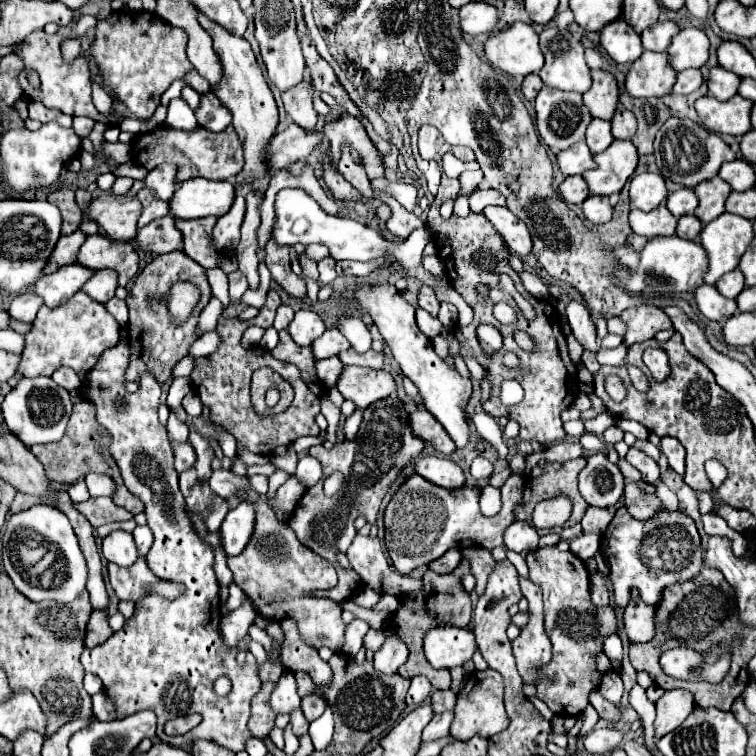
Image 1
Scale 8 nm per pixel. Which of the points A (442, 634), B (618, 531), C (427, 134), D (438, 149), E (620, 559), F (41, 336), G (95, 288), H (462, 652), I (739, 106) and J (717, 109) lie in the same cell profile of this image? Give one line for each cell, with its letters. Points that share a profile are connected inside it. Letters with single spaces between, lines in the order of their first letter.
A H
B E
C D
F
G
I J

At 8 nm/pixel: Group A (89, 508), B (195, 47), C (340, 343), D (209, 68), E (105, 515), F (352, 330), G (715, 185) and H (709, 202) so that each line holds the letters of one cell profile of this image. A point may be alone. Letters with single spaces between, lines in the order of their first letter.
A E
B D
C
F
G H

